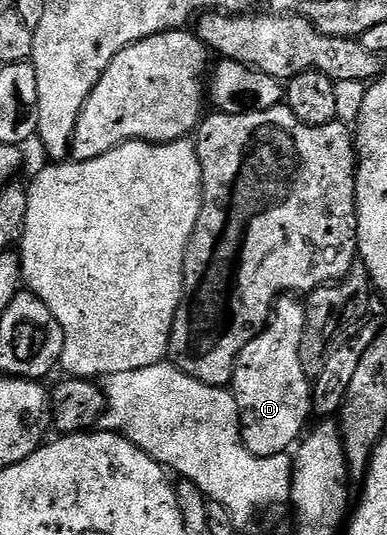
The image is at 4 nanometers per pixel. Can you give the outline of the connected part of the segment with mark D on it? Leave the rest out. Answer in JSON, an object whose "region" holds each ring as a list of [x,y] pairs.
{"region":[[[280,297],[275,300],[270,318],[264,324],[262,331],[255,334],[249,341],[249,345],[245,345],[245,349],[241,349],[237,357],[235,372],[231,374],[229,390],[235,397],[237,431],[250,455],[273,457],[290,452],[296,446],[300,436],[304,434],[303,422],[307,419],[307,411],[309,412],[311,402],[311,383],[308,374],[302,369],[303,363],[299,357],[304,327],[304,304],[295,297]]]}

